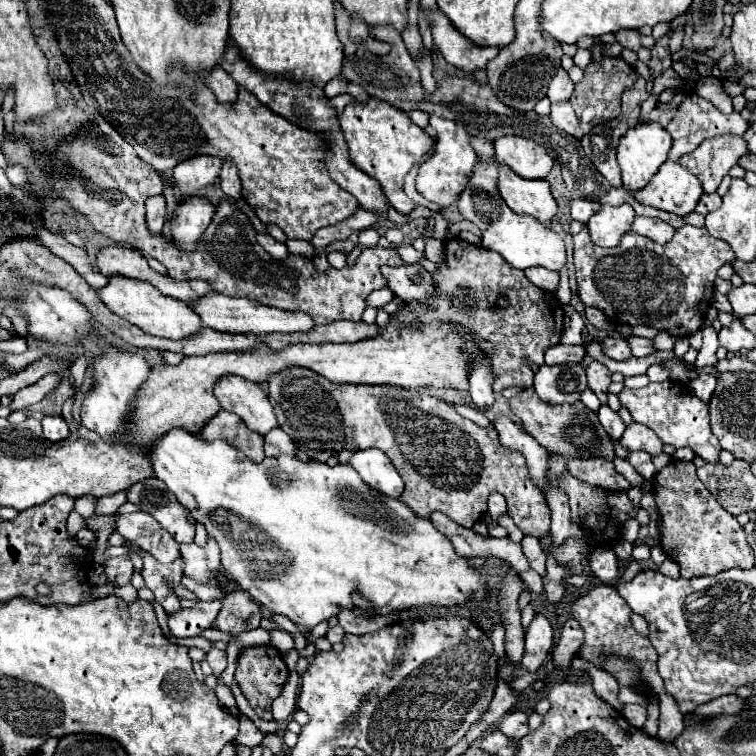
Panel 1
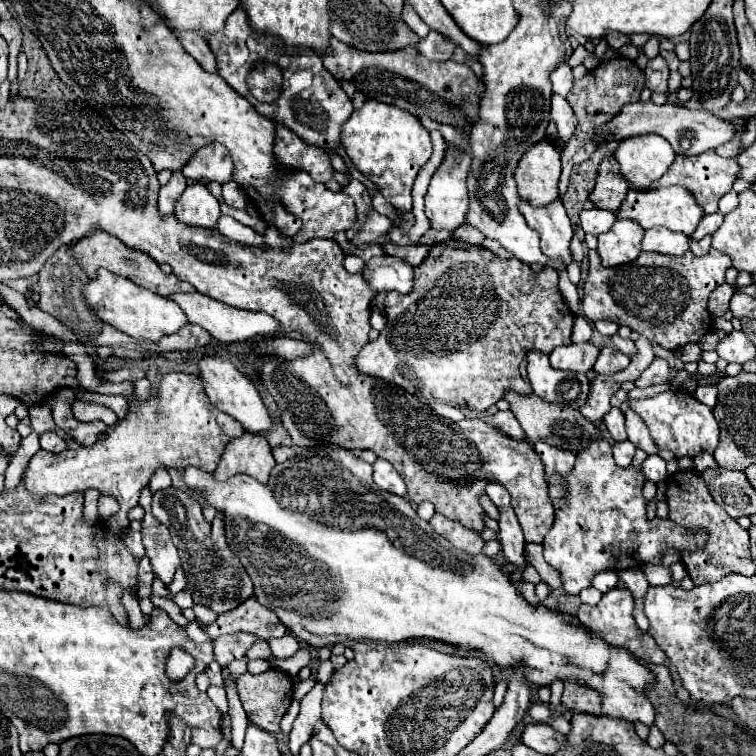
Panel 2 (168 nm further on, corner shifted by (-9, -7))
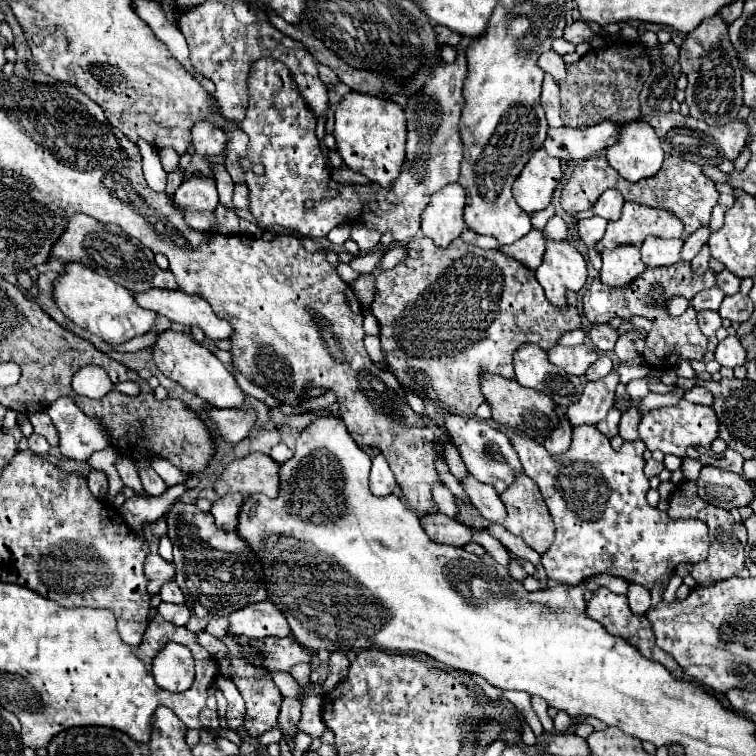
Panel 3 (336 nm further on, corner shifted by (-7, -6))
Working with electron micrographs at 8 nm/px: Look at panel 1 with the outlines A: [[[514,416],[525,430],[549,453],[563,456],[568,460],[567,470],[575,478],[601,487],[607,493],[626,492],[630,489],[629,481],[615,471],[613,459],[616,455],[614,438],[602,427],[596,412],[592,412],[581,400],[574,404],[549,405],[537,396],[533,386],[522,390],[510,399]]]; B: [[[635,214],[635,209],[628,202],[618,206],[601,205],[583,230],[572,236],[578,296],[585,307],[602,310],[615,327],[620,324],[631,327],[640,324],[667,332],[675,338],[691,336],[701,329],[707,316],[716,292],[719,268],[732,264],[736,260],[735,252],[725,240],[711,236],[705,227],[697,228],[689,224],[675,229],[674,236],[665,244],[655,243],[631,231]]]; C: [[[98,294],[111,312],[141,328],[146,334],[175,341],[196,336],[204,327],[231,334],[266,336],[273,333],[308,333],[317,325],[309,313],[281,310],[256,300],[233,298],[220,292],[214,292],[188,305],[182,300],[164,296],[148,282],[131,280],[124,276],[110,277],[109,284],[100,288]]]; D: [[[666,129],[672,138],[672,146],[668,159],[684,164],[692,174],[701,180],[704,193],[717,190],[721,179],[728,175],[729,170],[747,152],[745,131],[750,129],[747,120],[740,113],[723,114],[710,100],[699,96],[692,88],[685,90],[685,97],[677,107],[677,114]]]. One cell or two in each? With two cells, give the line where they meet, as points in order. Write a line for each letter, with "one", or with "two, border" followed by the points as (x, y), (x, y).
A: two, border (568, 461), (572, 458), (598, 456), (611, 461)
B: two, border (586, 225), (590, 239), (598, 245), (607, 247), (615, 245), (627, 231), (630, 231)
C: two, border (189, 307), (200, 317), (204, 326)
D: two, border (743, 135), (725, 132), (709, 137), (701, 141), (688, 154), (677, 160)

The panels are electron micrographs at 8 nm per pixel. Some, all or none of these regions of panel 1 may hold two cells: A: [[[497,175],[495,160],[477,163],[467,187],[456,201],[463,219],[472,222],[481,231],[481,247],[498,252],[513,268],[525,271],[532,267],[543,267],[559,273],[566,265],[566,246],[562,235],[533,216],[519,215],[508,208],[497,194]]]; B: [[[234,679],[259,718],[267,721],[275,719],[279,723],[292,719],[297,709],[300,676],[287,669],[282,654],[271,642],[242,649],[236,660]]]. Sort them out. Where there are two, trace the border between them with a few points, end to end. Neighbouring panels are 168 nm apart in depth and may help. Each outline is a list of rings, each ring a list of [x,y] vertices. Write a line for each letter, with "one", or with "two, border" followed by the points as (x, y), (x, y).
A: one
B: two, border (290, 671), (280, 693), (271, 703), (270, 711), (273, 718)

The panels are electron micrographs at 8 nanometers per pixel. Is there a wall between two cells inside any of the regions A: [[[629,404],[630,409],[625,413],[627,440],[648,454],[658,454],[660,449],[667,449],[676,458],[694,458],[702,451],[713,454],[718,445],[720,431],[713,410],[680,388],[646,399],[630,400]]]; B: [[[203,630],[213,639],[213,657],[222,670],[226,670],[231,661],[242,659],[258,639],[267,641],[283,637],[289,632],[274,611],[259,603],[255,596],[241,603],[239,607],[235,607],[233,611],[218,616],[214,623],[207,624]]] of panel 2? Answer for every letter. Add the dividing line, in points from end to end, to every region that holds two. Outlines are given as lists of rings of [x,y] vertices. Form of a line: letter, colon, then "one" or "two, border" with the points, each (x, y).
A: two, border (630, 408), (645, 423), (651, 439), (659, 449)
B: two, border (259, 638), (254, 634), (239, 631), (237, 633), (222, 634), (213, 640)

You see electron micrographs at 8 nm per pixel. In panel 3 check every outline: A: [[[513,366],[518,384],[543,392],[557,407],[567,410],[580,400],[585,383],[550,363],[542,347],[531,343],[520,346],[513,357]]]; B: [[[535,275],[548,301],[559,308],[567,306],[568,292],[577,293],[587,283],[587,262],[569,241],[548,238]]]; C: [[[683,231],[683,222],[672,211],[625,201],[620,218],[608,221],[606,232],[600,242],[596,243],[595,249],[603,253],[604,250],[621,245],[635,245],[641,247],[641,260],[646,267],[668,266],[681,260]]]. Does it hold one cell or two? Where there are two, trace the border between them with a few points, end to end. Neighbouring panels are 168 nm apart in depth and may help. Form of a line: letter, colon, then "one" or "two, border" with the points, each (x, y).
A: one
B: one
C: two, border (680, 238), (659, 237), (651, 234), (643, 240), (641, 246)

